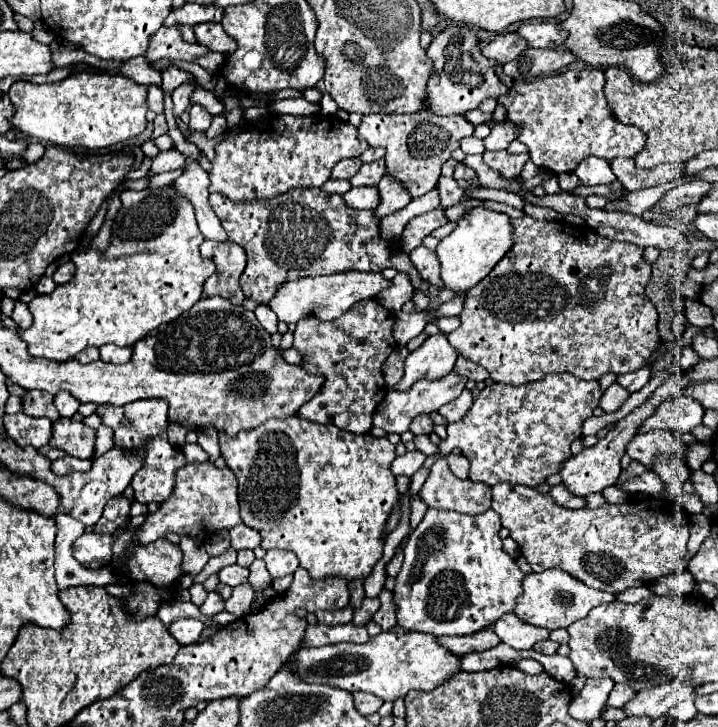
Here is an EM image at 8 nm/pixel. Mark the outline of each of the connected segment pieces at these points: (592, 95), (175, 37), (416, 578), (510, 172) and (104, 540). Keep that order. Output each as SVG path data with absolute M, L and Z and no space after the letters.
M567 70L557 76L543 76L533 82L519 82L513 84L511 90L497 98L497 104L503 104L507 110L507 122L519 128L517 140L529 148L531 160L547 172L563 174L573 172L579 162L589 156L613 160L613 158L635 158L639 152L645 150L645 132L635 126L625 126L611 116L603 96L605 76L603 70Z
M161 26L149 40L149 48L143 54L149 64L157 64L159 60L181 60L181 62L197 62L203 54L207 54L207 46L185 42L181 30L177 26Z
M427 508L425 518L409 534L403 550L405 562L393 590L397 624L435 636L465 636L513 612L525 574L515 560L503 552L499 530L501 518L493 510L467 516L455 510Z
M505 150L501 152L485 152L483 154L483 162L491 168L491 170L497 170L505 180L515 180L519 178L519 172L523 168L523 164L529 160L527 154L509 154Z
M89 532L75 540L73 556L81 564L91 562L109 562L111 560L111 534L97 534Z

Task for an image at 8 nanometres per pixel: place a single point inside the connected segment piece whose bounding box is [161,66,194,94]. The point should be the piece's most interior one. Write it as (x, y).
(172, 77)

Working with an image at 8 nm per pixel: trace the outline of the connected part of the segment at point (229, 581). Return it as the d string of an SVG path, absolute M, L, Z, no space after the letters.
M233 564L233 566L225 566L223 570L219 570L219 580L227 586L239 586L243 582L247 582L249 578L249 570L239 566L239 564Z

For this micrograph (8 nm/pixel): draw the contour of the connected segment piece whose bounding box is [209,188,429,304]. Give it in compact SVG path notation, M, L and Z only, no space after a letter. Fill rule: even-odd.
M295 188L293 192L285 192L283 196L275 196L271 200L257 200L257 202L231 202L223 194L211 194L209 202L221 220L231 242L237 242L247 252L247 268L241 274L241 290L247 298L255 300L257 304L269 304L271 296L281 288L281 284L289 280L299 280L305 276L323 276L323 274L337 274L347 270L361 270L361 272L381 272L385 268L395 268L399 272L407 272L415 288L427 292L429 288L423 286L419 272L409 262L409 256L401 250L393 248L391 242L379 238L379 220L371 216L369 210L353 210L347 208L339 194L325 194L319 188Z

